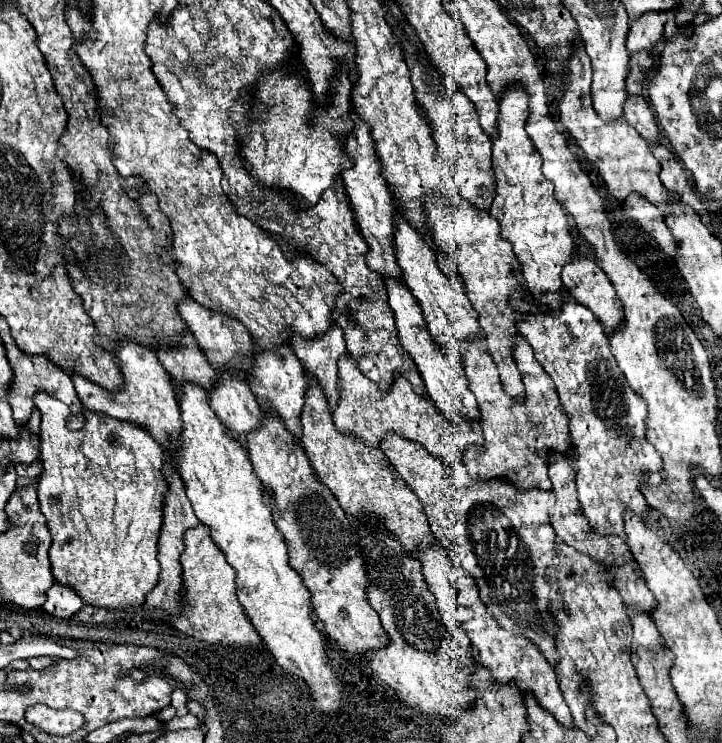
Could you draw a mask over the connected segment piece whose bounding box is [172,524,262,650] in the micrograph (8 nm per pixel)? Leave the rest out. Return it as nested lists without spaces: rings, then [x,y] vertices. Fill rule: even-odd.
[[[200,524],[190,528],[184,534],[186,550],[180,556],[180,564],[184,570],[184,616],[172,618],[172,626],[192,638],[198,638],[206,644],[228,646],[234,650],[260,650],[262,640],[256,634],[254,626],[246,618],[244,610],[236,600],[236,572],[226,562],[222,550],[212,542],[208,526]]]

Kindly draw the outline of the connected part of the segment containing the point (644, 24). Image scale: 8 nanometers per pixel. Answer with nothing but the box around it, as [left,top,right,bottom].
[626,12,666,54]

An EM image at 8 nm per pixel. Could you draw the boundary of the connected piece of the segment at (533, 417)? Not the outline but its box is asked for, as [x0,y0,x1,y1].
[442,336,570,490]

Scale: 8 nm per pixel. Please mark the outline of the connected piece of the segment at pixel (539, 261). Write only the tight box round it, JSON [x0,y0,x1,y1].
[490,88,574,310]

